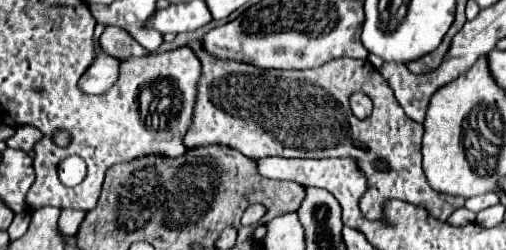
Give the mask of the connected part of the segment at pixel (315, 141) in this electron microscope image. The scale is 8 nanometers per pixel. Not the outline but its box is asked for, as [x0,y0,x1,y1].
[184,42,464,222]

